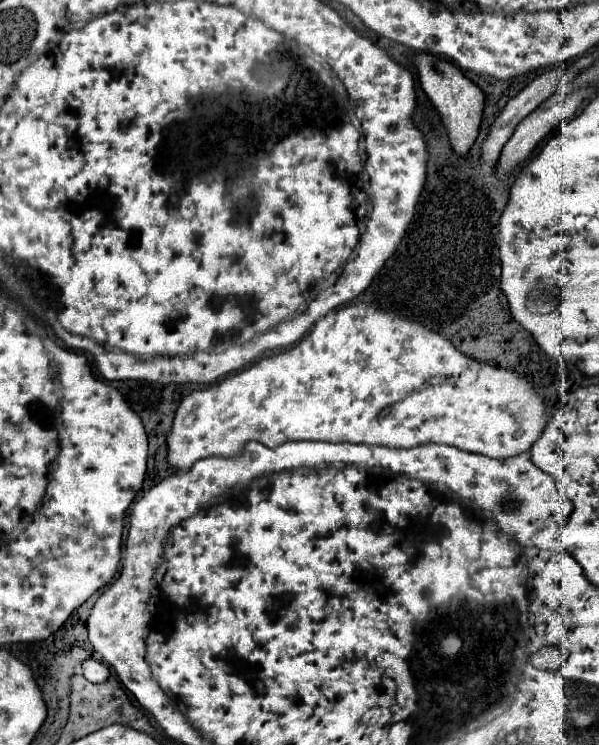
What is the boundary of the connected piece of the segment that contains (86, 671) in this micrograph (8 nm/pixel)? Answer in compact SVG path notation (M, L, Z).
M86 659L86 661L82 663L82 675L84 675L88 681L92 681L92 683L104 683L104 681L108 679L110 671L108 671L108 667L106 667L104 663L94 661L94 659Z

